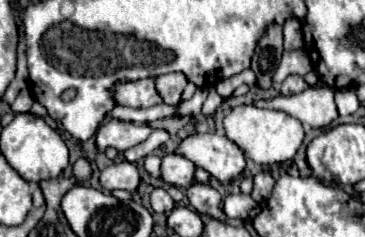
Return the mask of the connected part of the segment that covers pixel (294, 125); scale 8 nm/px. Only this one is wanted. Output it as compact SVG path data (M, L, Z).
M256 106L232 108L230 114L224 118L224 128L226 128L226 136L232 142L236 142L250 160L254 160L256 164L262 164L262 166L292 160L304 140L304 128L296 118L292 118L284 112L264 110L264 108L256 108Z

